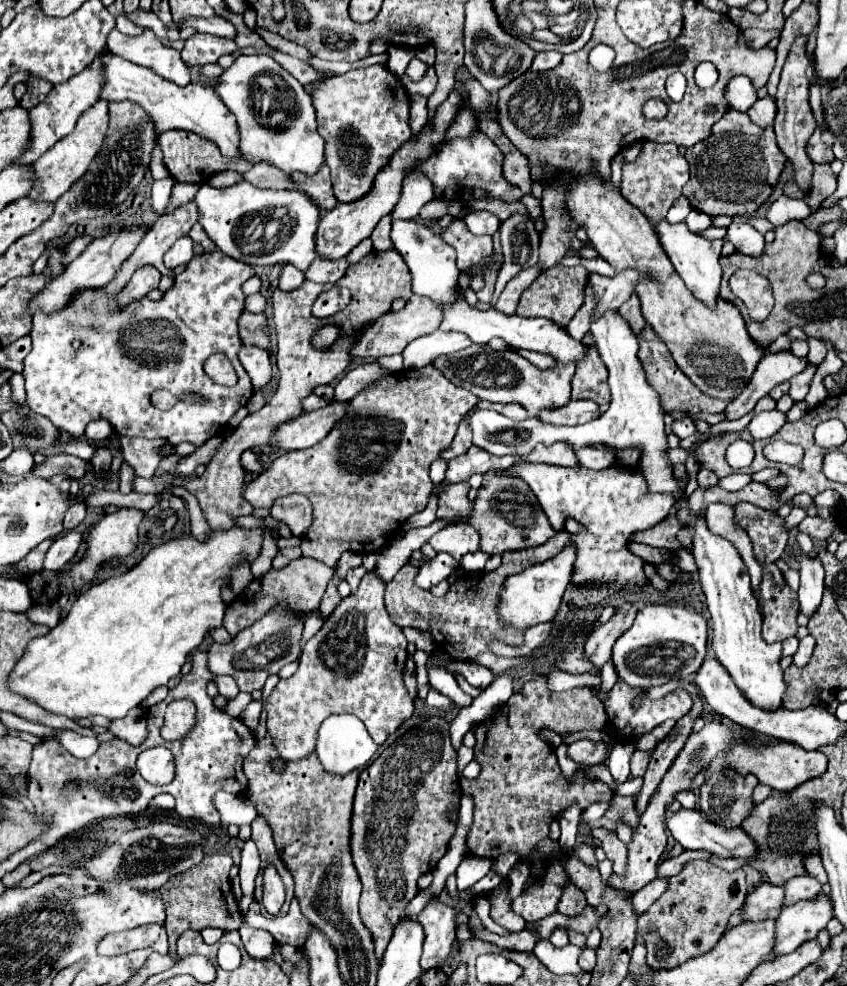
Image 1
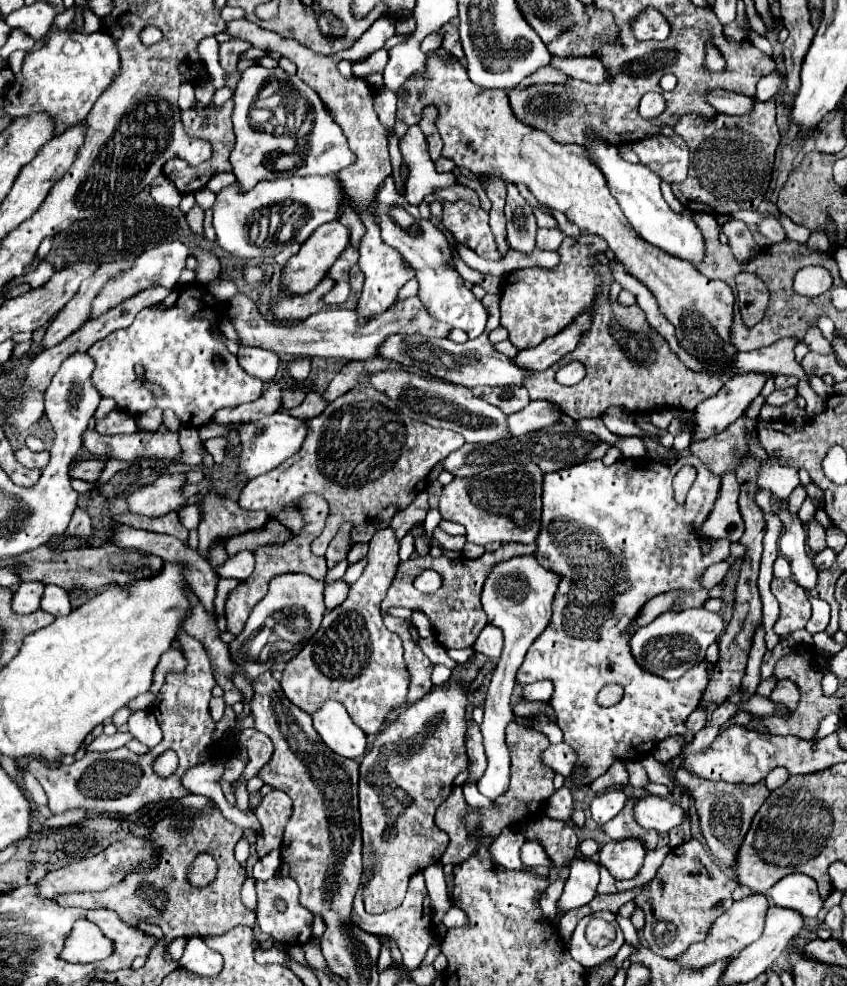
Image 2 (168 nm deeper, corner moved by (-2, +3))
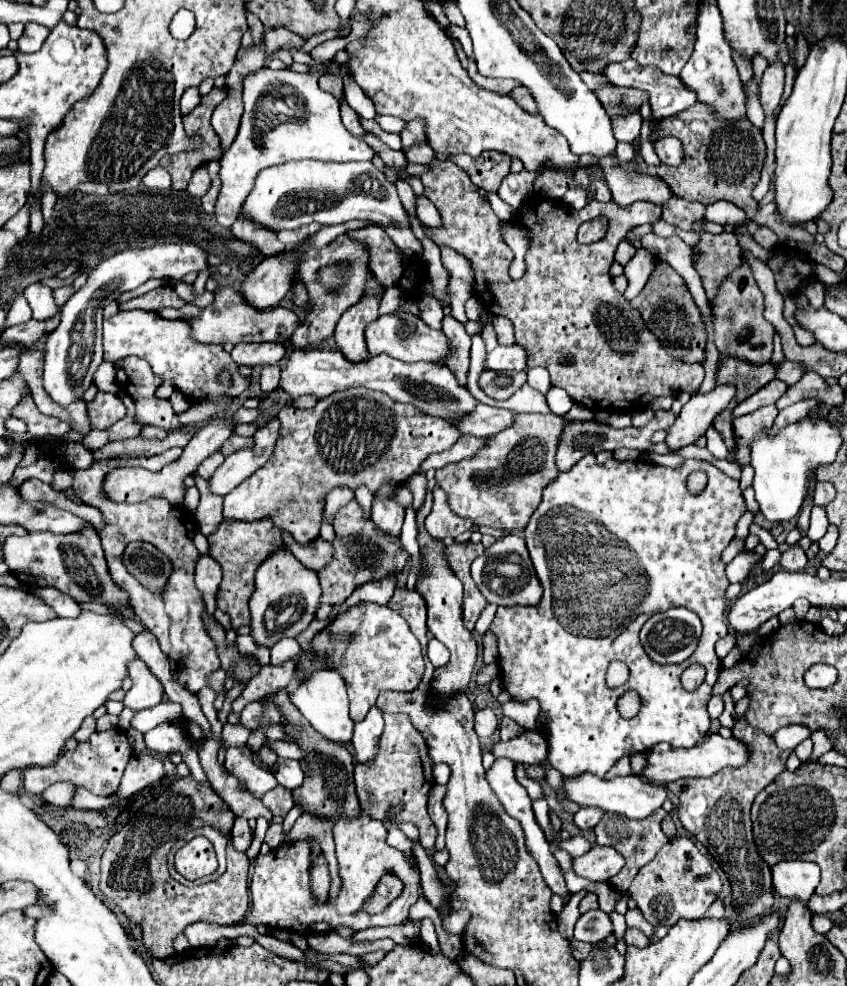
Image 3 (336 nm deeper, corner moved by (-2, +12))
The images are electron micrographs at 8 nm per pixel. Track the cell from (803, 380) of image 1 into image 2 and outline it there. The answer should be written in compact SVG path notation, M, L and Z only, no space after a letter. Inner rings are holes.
M790 387L790 389L782 389L782 391L770 393L770 395L766 397L766 403L768 403L768 405L784 405L784 403L788 403L788 401L794 399L794 397L796 397L796 389Z

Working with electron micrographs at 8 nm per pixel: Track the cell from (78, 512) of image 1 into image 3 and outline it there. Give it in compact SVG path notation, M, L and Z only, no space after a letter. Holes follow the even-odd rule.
M88 522L84 524L80 532L72 532L68 536L60 536L52 532L8 536L4 542L4 562L24 586L32 586L32 588L52 586L72 596L76 602L98 602L98 604L110 604L110 606L128 602L128 594L122 592L112 582L106 568L100 536L96 528Z

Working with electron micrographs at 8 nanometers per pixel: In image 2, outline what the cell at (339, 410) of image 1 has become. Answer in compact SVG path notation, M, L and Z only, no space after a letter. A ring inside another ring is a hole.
M272 413L268 417L250 421L246 425L234 425L232 431L238 431L240 439L242 439L242 451L238 455L238 467L240 467L238 477L242 481L250 481L254 477L260 477L268 471L272 471L282 461L292 457L292 453L296 453L296 449L300 449L300 445L304 441L306 425L304 425L304 419L292 417L288 413Z

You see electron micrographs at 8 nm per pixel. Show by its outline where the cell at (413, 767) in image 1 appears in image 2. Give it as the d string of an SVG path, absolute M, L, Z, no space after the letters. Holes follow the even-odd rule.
M452 679L442 687L432 687L428 695L420 701L402 709L396 719L382 729L370 751L362 757L360 763L360 815L362 815L362 837L364 837L364 861L372 857L372 881L364 889L364 907L366 913L376 915L396 909L404 899L408 879L412 873L422 871L428 865L440 861L448 835L440 831L434 823L434 813L438 805L450 795L454 779L468 767L464 733L466 733L466 701L468 689L462 679Z

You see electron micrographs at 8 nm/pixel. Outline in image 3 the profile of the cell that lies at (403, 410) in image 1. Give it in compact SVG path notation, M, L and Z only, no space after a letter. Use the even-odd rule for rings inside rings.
M352 388L348 392L336 392L320 400L310 410L300 410L294 406L282 408L278 412L282 430L276 450L266 466L246 478L230 494L224 496L224 518L254 522L264 516L272 516L274 524L284 528L294 536L298 544L310 544L320 536L322 522L322 502L330 490L346 486L356 490L358 486L368 486L370 492L378 492L380 486L402 486L420 464L434 452L442 452L454 446L460 432L448 422L422 414L412 404L400 404L390 400L384 392L374 392L368 388Z

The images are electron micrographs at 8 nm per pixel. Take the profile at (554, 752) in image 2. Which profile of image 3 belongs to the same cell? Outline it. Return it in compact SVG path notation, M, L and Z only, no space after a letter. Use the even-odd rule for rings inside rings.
M528 730L510 742L498 742L492 748L494 756L508 756L520 764L542 764L548 756L548 740L540 730Z

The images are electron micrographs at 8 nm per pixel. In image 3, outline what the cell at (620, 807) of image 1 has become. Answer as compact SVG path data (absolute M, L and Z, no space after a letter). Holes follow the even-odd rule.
M624 816L620 820L600 820L598 826L594 828L596 832L596 842L600 846L612 846L616 848L624 858L626 858L626 866L622 868L620 874L616 874L610 882L612 886L616 888L628 888L634 880L634 876L638 874L638 870L642 866L646 866L654 856L656 852L668 842L666 834L660 830L660 822L662 820L626 820Z

